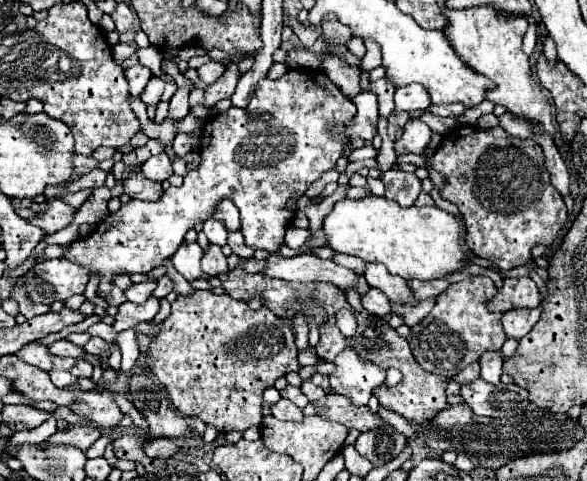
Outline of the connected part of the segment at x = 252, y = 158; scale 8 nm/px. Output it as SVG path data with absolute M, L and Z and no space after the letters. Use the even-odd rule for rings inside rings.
M288 69L288 73L276 81L260 79L260 83L256 85L256 93L246 109L230 107L204 125L202 165L196 171L188 171L182 187L170 187L156 203L136 199L122 203L122 207L116 213L108 213L88 237L74 241L66 253L66 259L90 265L92 275L102 273L102 283L98 289L102 291L102 295L108 295L116 273L148 273L154 267L160 267L164 259L170 259L182 245L186 231L192 229L196 223L206 221L212 215L216 203L222 199L230 199L238 207L241 232L248 247L264 249L270 253L280 251L284 247L284 233L294 219L294 211L288 209L288 201L300 199L324 171L334 169L338 157L344 151L344 143L328 135L328 125L348 123L354 119L354 115L354 103L350 99L344 99L342 91L332 85L332 81L320 69ZM258 113L270 113L270 121L260 121Z

